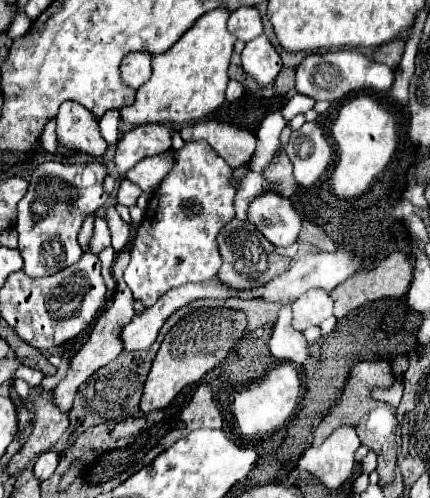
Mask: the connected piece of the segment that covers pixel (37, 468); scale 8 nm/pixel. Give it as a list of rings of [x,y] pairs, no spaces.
[[[48,450],[48,452],[40,454],[40,458],[36,460],[32,472],[42,482],[42,480],[46,480],[46,478],[52,476],[52,472],[56,470],[56,466],[58,466],[58,454],[54,450]]]

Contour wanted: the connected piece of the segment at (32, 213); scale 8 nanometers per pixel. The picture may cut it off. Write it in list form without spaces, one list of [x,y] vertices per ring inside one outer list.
[[[44,162],[32,170],[28,194],[18,204],[18,250],[24,258],[24,272],[32,278],[52,276],[82,256],[76,240],[78,230],[88,214],[94,214],[106,200],[104,178],[108,176],[106,164],[60,164]]]

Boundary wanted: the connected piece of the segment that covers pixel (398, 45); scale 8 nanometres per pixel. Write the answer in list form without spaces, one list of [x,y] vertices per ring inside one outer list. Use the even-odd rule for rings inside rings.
[[[396,38],[396,40],[390,40],[388,44],[380,46],[380,48],[374,48],[372,60],[382,62],[382,64],[390,66],[392,70],[396,70],[400,60],[402,60],[402,54],[404,54],[404,40]]]

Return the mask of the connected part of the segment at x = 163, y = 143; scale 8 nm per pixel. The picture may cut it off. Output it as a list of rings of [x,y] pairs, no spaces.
[[[146,124],[122,134],[116,148],[116,168],[120,178],[124,178],[126,168],[132,168],[138,160],[170,150],[174,130],[178,130],[178,126]]]

